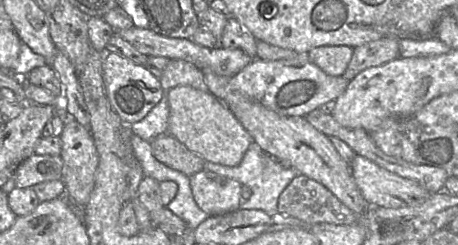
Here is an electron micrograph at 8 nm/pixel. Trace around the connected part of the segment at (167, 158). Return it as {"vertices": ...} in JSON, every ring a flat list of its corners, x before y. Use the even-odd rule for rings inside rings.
{"vertices":[[168,132,149,142,154,157,164,165,191,177,204,170,204,160]]}

